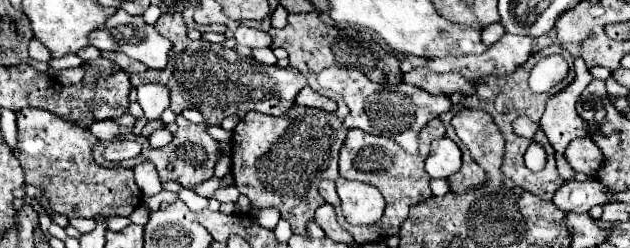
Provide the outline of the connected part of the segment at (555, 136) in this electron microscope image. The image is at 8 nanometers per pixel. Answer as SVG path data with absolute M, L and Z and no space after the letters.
M579 57L579 59L575 59L575 81L573 81L565 91L553 95L553 97L547 101L547 109L545 109L543 117L541 117L541 129L547 133L549 143L553 145L553 149L555 149L557 153L561 153L561 155L565 153L565 147L567 147L573 139L577 139L577 137L591 137L591 133L599 131L601 121L603 121L606 115L605 109L600 108L596 111L593 121L589 122L585 121L585 119L581 119L579 113L577 113L577 107L575 107L575 105L577 105L577 101L579 101L583 89L585 89L591 81L593 81L593 77L591 77L591 73L589 73L585 61Z

